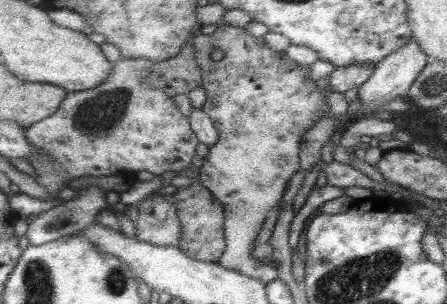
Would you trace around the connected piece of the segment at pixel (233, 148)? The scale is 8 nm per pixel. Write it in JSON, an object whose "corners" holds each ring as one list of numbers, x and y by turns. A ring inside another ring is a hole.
{"corners":[[219,26,211,35,195,35,192,45,194,58,200,69,200,87,205,93,205,101,200,109,206,113,217,131,217,140,208,147,207,155,202,157,196,179,213,199,223,205,225,245,216,265,257,279,265,285,276,279,276,269,269,264,262,265,259,259,252,257,253,241,263,219,279,206,281,196,287,189,289,176,299,170,297,153,301,136,319,120,316,113,326,115,329,105,321,89,309,79,307,66,299,66,290,61,293,71,275,71,281,63,285,63,284,52,272,51,265,46,263,37,248,34,244,28],[214,50,222,54,221,59,209,59]]}

